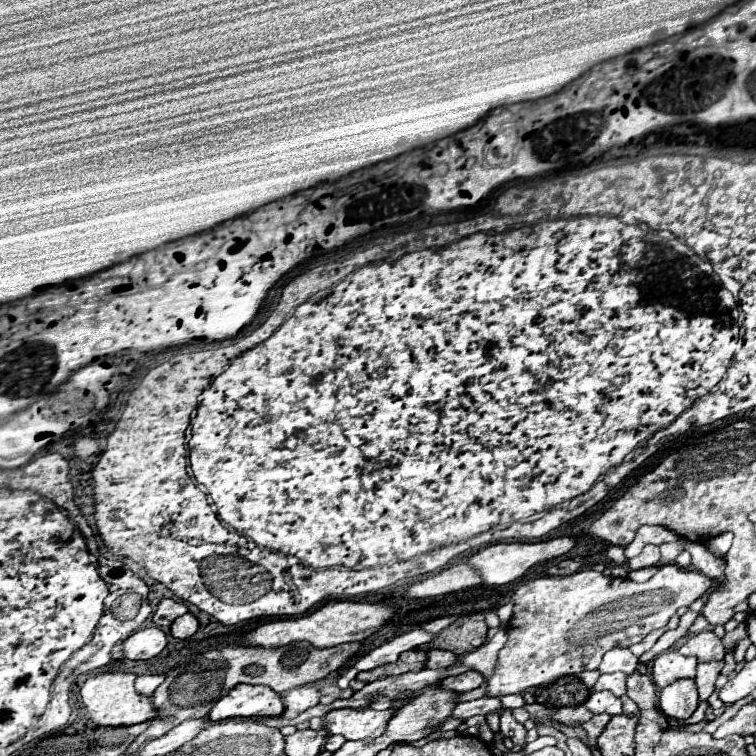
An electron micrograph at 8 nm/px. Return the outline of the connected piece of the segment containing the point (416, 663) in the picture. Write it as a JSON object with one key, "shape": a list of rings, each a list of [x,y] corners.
{"shape":[[[411,649],[411,651],[401,653],[395,663],[387,663],[387,665],[375,667],[371,671],[359,673],[357,679],[371,683],[371,681],[381,679],[381,677],[395,677],[395,675],[401,675],[407,671],[421,671],[423,667],[425,667],[425,651],[423,649]]]}

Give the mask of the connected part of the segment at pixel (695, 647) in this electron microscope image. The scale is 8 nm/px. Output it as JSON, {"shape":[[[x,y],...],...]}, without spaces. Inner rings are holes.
{"shape":[[[701,631],[697,635],[689,635],[687,641],[679,647],[681,655],[695,655],[701,663],[707,661],[721,661],[725,651],[723,651],[723,641],[713,633],[713,631]]]}

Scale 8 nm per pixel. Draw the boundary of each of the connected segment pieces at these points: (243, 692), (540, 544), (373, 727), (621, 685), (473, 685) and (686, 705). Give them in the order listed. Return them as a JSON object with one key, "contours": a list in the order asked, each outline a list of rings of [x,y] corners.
{"contours":[[[[237,685],[215,703],[209,713],[211,721],[231,717],[279,717],[283,713],[281,697],[263,685]]],[[[557,537],[557,539],[549,539],[549,541],[537,541],[537,543],[495,543],[495,545],[489,545],[481,551],[477,551],[475,555],[471,555],[469,565],[479,573],[483,583],[505,585],[505,583],[521,577],[531,565],[565,555],[569,549],[573,549],[573,545],[575,545],[573,537]]],[[[399,695],[395,699],[395,705],[387,711],[375,711],[371,707],[367,707],[367,709],[335,709],[323,717],[323,723],[331,735],[343,735],[345,739],[351,739],[351,741],[357,741],[357,739],[371,741],[385,731],[387,721],[397,713],[397,709],[405,701],[409,701],[409,699],[405,695]]],[[[609,673],[609,675],[601,675],[599,681],[595,683],[595,691],[611,691],[613,695],[617,697],[623,697],[625,695],[625,681],[627,681],[627,675],[625,673]]],[[[465,671],[465,673],[459,673],[459,675],[449,675],[449,677],[445,677],[439,685],[441,685],[441,689],[447,689],[447,691],[465,693],[465,691],[477,689],[483,681],[485,681],[485,679],[483,679],[477,671]]],[[[679,679],[659,693],[659,707],[667,717],[689,719],[699,705],[697,685],[693,679]]]]}

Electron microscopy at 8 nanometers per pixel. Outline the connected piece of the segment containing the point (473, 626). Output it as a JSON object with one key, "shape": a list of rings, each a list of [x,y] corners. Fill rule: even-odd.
{"shape":[[[481,613],[459,617],[455,623],[451,623],[447,629],[443,629],[431,643],[427,643],[423,649],[445,649],[453,651],[455,655],[469,653],[477,647],[481,647],[487,641],[487,625]]]}

